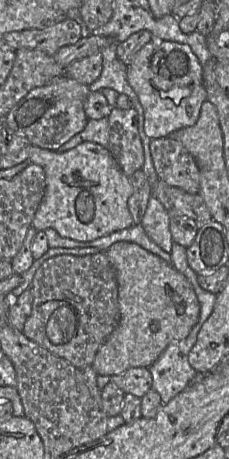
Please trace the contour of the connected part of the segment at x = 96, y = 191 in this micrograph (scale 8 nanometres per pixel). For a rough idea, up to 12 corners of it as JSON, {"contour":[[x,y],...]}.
{"contour":[[31,146],[45,172],[31,226],[87,242],[133,225],[107,148]]}

